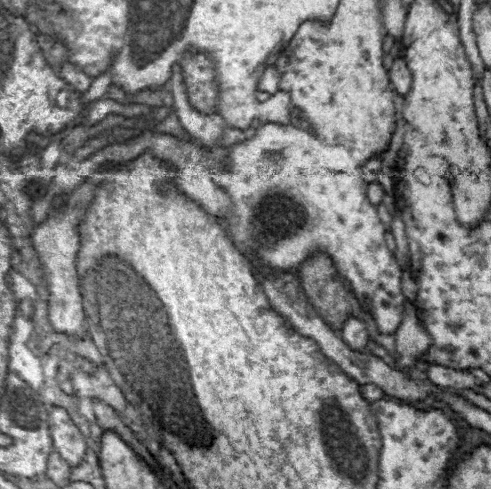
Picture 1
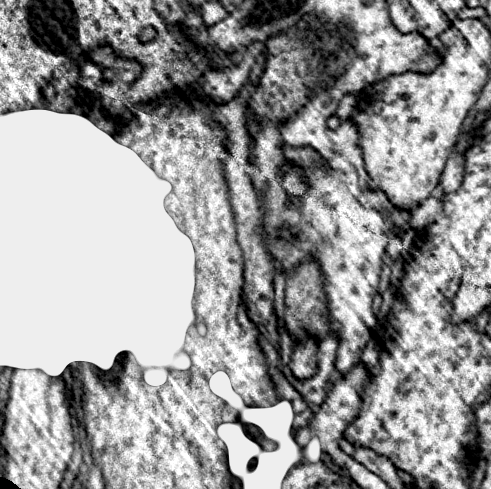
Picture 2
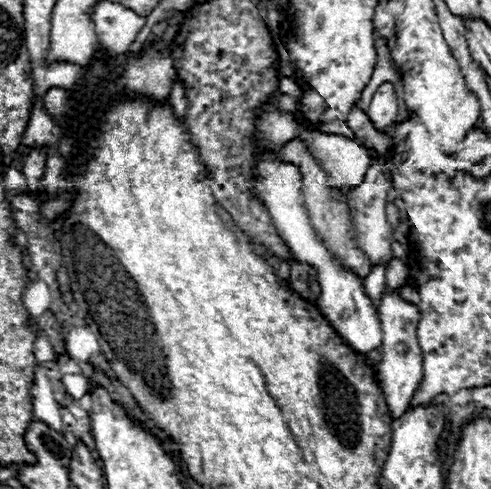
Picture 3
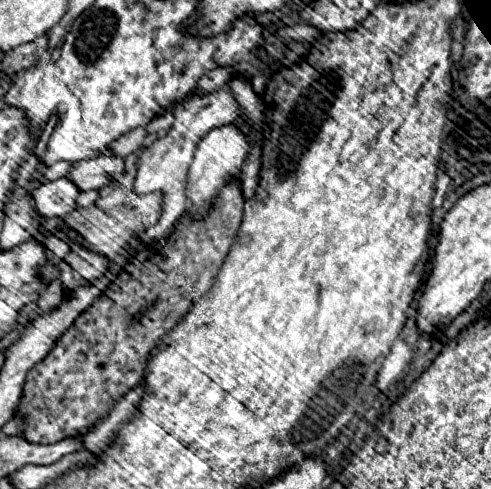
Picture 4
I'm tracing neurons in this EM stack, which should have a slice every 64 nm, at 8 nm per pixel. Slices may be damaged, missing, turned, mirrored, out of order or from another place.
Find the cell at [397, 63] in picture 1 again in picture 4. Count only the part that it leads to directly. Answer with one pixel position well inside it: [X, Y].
[56, 198]

